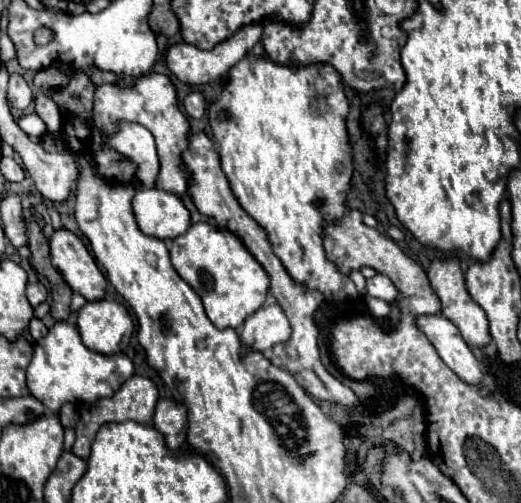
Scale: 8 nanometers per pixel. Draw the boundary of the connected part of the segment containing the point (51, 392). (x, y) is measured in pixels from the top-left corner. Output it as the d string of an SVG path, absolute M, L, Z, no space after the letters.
M57 322L49 334L35 342L35 354L27 368L27 386L37 400L41 400L51 412L67 402L95 402L99 398L111 398L121 384L133 376L133 362L125 354L99 354L89 350L79 336L79 330L67 322Z

